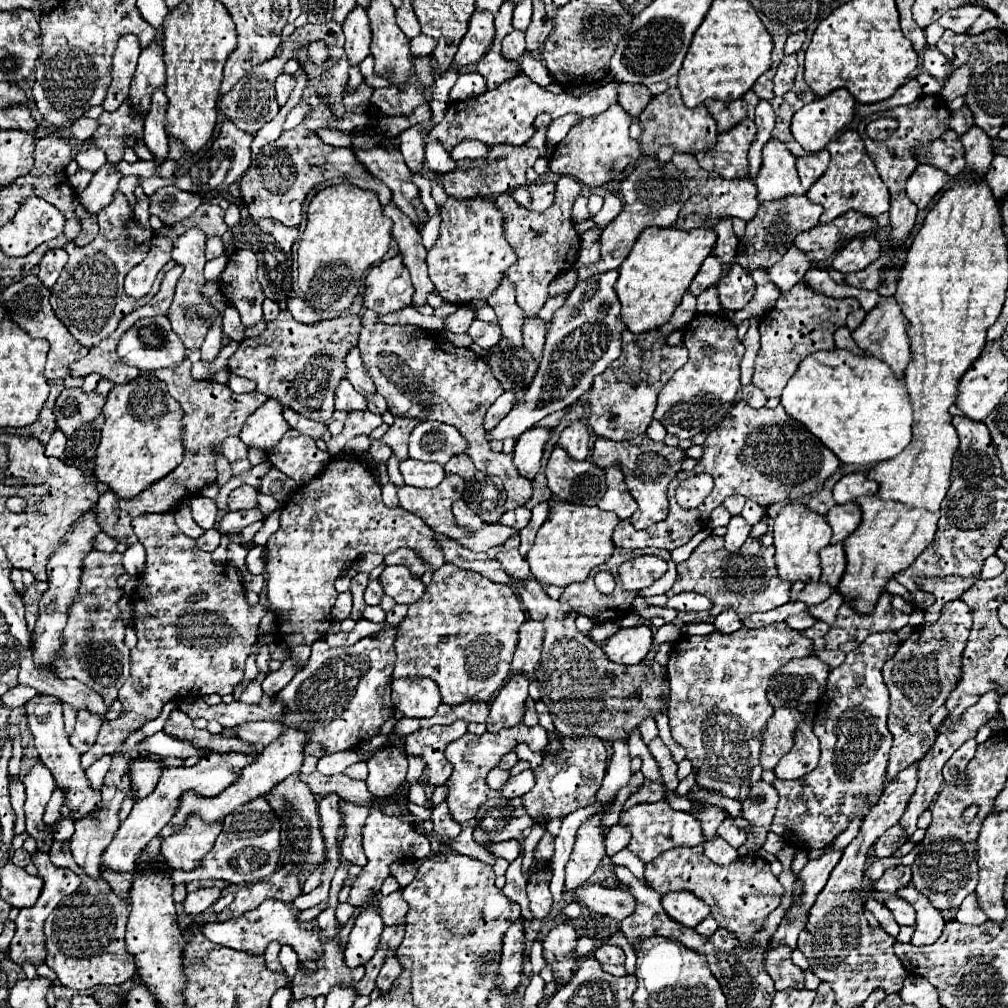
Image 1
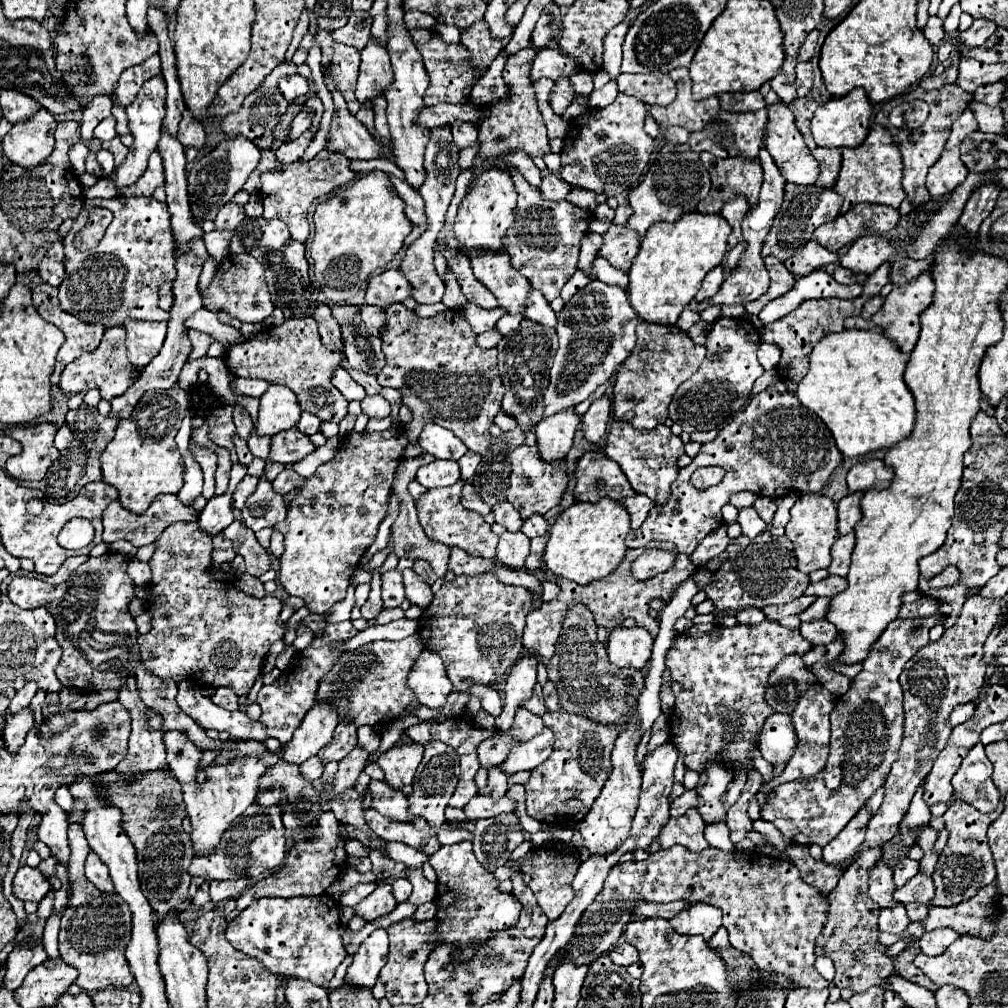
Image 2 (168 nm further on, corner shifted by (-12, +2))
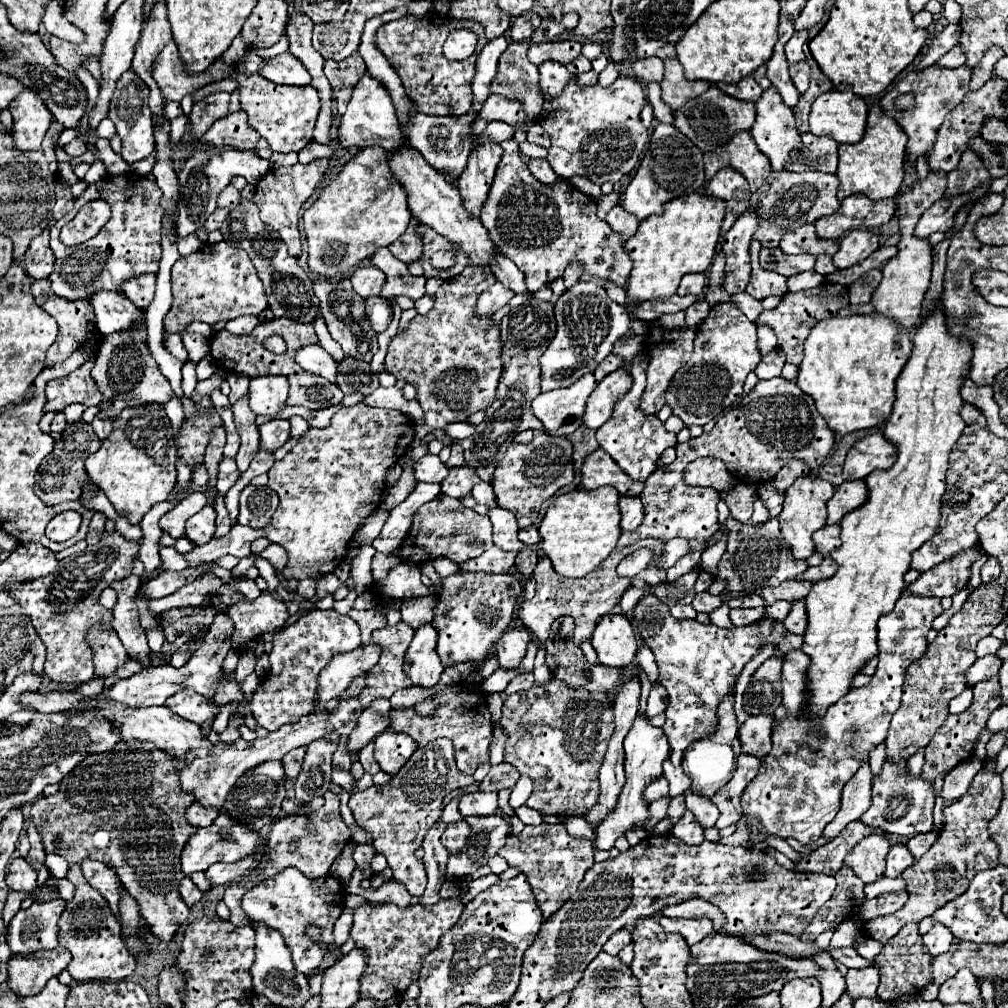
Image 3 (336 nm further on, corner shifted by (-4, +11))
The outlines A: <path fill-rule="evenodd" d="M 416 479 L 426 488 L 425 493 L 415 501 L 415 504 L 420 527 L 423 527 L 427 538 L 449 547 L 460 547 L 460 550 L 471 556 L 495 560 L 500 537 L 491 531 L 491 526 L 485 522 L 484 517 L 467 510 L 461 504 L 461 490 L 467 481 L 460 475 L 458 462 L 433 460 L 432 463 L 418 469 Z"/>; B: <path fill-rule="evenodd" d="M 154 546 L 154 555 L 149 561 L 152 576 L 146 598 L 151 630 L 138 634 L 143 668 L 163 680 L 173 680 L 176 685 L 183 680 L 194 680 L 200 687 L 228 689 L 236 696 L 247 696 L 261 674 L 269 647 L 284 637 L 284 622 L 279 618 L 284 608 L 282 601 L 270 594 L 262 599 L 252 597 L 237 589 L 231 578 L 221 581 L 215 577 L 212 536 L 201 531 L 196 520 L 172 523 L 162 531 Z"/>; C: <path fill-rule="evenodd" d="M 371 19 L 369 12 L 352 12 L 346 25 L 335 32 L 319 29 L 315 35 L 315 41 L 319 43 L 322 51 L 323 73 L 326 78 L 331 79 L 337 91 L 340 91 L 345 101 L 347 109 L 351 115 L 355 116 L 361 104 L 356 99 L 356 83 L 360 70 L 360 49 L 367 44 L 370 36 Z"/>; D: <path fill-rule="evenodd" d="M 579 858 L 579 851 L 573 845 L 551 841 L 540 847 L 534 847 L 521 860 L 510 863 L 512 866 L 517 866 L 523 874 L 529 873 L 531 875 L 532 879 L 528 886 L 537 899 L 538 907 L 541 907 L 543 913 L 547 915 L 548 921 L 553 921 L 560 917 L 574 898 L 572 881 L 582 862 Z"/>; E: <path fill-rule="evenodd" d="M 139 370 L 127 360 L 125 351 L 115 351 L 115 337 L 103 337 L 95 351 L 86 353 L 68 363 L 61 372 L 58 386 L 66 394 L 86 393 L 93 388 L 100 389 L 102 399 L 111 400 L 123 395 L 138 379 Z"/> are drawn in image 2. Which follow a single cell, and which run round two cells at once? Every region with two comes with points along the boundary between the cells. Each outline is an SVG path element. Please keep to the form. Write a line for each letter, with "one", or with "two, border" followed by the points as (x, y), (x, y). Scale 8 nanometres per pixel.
A: two, border (461, 477), (457, 482), (448, 486), (426, 489)
B: one
C: two, border (332, 32), (331, 36), (336, 41), (354, 46), (359, 50)
D: one
E: one

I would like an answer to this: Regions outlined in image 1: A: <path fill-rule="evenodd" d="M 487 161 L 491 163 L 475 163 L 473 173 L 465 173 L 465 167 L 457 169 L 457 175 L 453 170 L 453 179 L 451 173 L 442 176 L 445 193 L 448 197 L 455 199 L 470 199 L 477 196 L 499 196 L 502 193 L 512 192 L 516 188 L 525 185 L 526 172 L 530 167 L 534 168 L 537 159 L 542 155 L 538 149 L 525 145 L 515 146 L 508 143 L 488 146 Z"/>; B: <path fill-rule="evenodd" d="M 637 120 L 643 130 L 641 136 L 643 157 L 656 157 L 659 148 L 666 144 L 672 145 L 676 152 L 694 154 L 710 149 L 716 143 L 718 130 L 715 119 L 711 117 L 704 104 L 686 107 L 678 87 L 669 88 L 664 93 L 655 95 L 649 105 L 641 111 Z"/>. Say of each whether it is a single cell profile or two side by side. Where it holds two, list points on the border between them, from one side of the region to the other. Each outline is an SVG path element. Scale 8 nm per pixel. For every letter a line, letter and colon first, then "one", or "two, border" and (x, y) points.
A: one
B: one

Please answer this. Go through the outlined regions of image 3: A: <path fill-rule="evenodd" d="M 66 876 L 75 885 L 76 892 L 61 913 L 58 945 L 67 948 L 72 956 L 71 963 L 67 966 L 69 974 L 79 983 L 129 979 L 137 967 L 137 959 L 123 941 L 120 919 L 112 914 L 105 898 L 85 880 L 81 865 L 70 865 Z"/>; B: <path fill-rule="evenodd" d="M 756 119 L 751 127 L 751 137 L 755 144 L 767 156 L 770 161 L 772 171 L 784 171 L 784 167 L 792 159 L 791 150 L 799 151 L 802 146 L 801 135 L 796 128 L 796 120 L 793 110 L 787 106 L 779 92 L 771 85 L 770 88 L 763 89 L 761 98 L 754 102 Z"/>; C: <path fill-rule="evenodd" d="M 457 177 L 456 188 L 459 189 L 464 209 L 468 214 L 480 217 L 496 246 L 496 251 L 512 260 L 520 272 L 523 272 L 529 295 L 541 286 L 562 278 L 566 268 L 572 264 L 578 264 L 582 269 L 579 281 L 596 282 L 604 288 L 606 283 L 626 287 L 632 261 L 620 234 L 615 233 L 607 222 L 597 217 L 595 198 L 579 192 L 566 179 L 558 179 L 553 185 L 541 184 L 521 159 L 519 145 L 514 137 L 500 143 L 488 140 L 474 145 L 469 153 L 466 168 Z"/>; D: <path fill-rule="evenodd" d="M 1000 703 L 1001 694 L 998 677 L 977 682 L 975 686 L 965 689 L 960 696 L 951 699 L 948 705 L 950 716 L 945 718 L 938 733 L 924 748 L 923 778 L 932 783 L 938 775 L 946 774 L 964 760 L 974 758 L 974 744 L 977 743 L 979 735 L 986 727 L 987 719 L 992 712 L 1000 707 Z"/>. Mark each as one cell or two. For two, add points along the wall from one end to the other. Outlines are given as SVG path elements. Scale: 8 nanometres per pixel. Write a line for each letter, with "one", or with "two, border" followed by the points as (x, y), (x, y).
A: one
B: one
C: two, border (500, 143), (502, 155), (482, 203), (480, 216)
D: two, border (972, 687), (972, 700), (970, 704), (959, 713), (950, 715)

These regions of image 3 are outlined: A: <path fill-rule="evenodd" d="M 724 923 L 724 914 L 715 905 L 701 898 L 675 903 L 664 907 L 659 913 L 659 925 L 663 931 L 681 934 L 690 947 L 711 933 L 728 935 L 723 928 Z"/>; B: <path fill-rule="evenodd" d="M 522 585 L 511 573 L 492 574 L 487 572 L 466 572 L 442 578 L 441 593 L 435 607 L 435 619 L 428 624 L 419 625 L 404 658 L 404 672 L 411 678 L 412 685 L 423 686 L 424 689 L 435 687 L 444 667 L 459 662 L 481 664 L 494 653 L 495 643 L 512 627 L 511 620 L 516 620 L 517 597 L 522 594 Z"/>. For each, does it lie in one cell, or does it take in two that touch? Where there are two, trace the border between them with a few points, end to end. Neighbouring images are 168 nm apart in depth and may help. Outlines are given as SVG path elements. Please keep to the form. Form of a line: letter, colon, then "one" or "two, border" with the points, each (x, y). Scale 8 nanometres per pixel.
A: two, border (659, 916), (706, 917), (712, 923), (714, 932)
B: two, border (430, 622), (437, 633), (435, 649), (443, 667)

